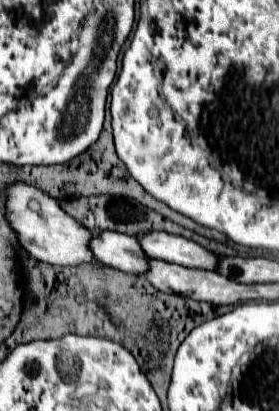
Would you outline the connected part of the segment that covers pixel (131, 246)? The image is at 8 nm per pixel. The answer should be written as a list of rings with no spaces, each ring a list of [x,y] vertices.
[[[99,232],[99,238],[95,238],[95,258],[103,262],[109,268],[143,276],[149,270],[149,256],[143,252],[137,238],[131,238],[127,234],[115,234],[115,232]]]

